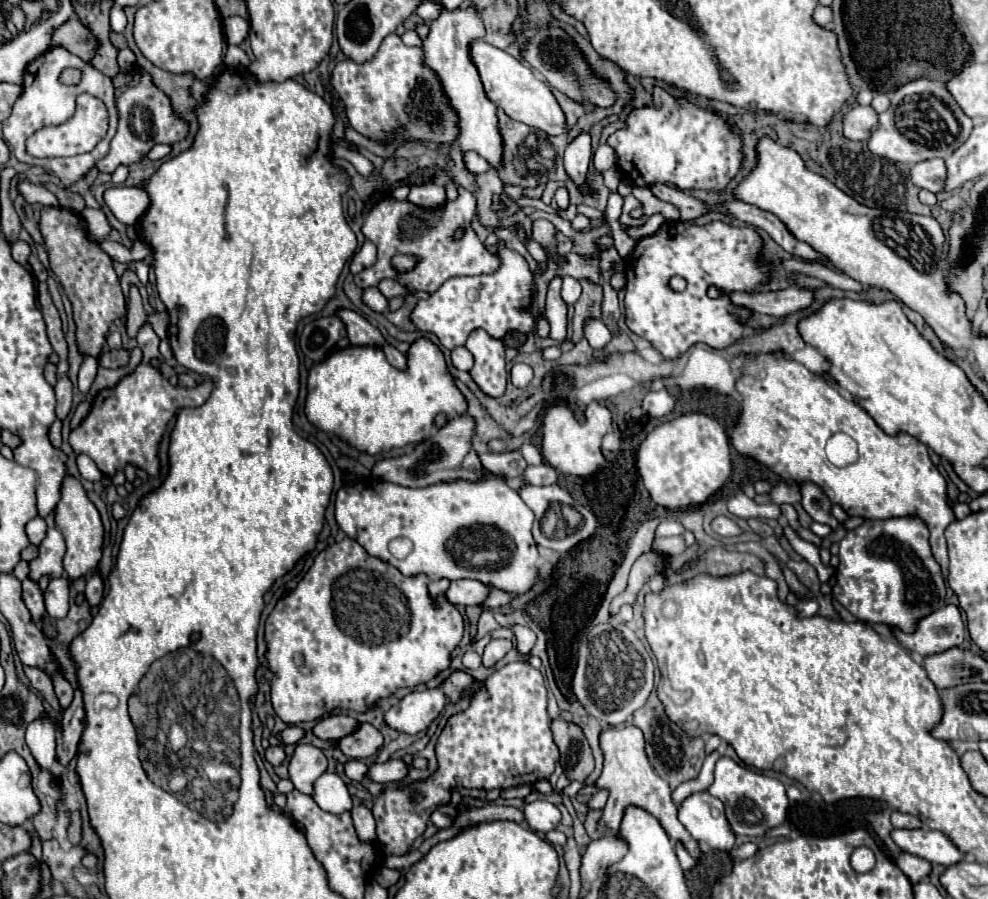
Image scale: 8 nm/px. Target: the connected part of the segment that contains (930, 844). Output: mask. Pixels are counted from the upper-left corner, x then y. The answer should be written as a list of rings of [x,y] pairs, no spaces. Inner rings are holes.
[[[896,828],[892,830],[892,840],[904,850],[914,856],[920,856],[928,862],[938,862],[942,866],[950,866],[960,862],[964,856],[962,852],[942,834],[926,828]]]

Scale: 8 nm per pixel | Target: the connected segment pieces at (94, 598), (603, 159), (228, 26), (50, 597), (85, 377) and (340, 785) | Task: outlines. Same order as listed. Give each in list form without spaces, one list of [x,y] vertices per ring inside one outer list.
[[[94,572],[94,576],[90,576],[86,580],[86,600],[90,602],[90,606],[98,606],[104,594],[104,580],[100,572]]]
[[[598,146],[598,150],[594,152],[592,163],[598,172],[606,172],[616,165],[616,154],[610,146]]]
[[[230,16],[224,20],[224,34],[226,34],[226,42],[228,44],[242,44],[244,38],[248,36],[248,20],[244,20],[242,16]]]
[[[60,576],[50,580],[48,588],[44,590],[44,600],[52,618],[64,618],[68,614],[68,578]]]
[[[84,356],[84,362],[80,366],[80,372],[78,372],[78,386],[82,390],[82,394],[90,400],[90,394],[88,394],[88,388],[96,376],[96,368],[98,368],[98,360],[94,356]]]
[[[324,772],[314,784],[312,798],[322,810],[330,814],[342,814],[352,808],[352,798],[348,794],[348,788],[338,774]]]

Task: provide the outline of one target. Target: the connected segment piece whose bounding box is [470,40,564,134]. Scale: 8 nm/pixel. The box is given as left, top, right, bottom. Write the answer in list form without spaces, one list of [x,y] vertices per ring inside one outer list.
[[[482,40],[472,42],[470,58],[472,58],[472,64],[476,64],[476,70],[480,72],[480,80],[484,84],[484,92],[486,92],[488,100],[492,100],[498,108],[502,108],[512,120],[518,120],[532,128],[544,130],[546,134],[564,132],[564,114],[562,114],[556,98],[552,96],[544,78],[540,74],[536,74],[530,66],[522,64],[518,58],[514,58],[508,52],[494,48]]]

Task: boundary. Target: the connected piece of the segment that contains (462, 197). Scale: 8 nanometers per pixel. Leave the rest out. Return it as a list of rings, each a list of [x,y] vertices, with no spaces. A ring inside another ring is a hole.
[[[458,186],[456,200],[446,200],[440,208],[420,208],[410,200],[396,200],[392,196],[380,200],[368,212],[362,224],[362,234],[378,248],[378,260],[372,268],[366,268],[360,274],[356,274],[354,282],[360,288],[370,288],[378,286],[378,282],[384,278],[392,278],[404,284],[406,288],[424,290],[432,294],[452,276],[474,276],[474,274],[496,272],[496,268],[500,268],[500,258],[488,252],[488,248],[478,240],[472,228],[474,214],[476,214],[476,198],[464,186]],[[458,230],[464,230],[460,238],[456,238]],[[398,254],[416,256],[418,258],[416,266],[408,272],[396,270],[392,258]]]

